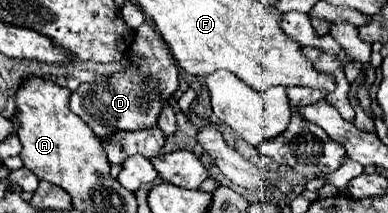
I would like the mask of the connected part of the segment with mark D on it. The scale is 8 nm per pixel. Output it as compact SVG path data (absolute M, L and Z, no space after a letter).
M143 22L131 46L131 52L143 56L133 60L141 72L137 74L115 74L113 78L97 78L91 84L81 84L69 96L69 110L75 112L97 136L105 136L117 130L141 130L157 124L157 114L161 112L161 102L177 90L177 64L155 28Z

